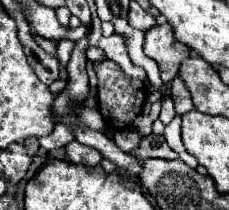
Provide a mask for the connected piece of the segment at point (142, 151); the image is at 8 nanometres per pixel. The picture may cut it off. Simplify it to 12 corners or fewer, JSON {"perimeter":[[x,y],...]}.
{"perimeter":[[160,135],[144,137],[140,147],[132,151],[138,159],[148,161],[178,159]]}

